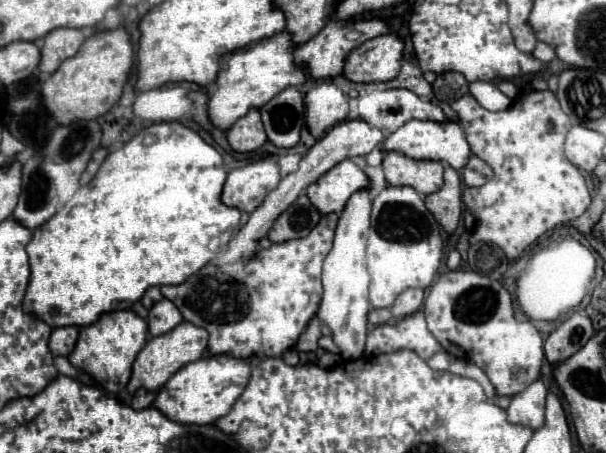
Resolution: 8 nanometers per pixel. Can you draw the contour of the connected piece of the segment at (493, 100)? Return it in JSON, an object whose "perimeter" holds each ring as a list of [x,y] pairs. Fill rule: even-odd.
{"perimeter":[[[471,82],[469,90],[487,110],[505,110],[511,104],[511,98],[507,98],[493,82]]]}

